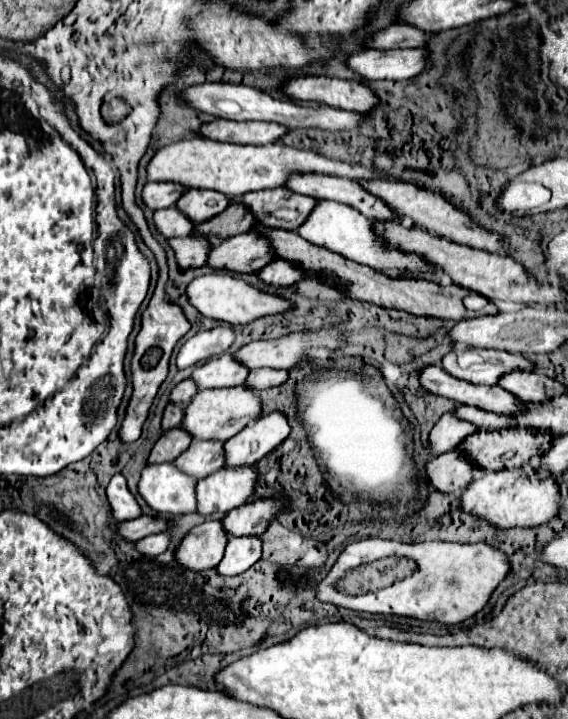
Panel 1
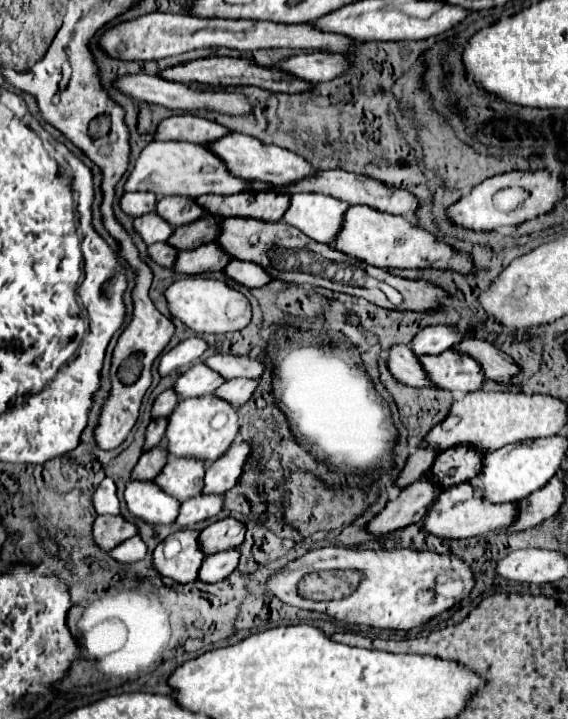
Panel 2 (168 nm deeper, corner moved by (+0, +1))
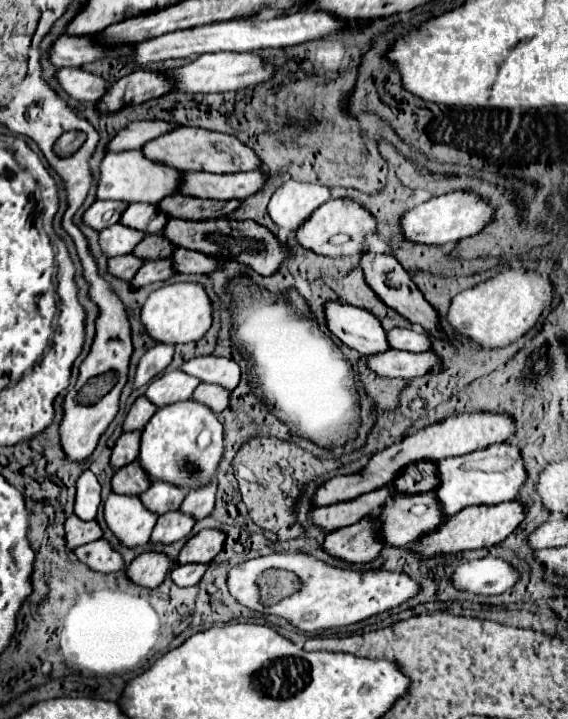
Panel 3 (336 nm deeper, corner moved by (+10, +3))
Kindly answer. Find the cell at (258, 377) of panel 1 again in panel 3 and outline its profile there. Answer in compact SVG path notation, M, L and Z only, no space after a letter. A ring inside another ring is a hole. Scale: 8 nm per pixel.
M199 384L193 392L193 400L199 404L205 404L207 408L211 408L215 414L223 412L229 406L229 390L225 388L217 388L215 384Z

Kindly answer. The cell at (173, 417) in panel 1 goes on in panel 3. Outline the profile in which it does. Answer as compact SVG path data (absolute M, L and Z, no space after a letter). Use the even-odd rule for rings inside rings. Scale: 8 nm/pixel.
M127 432L121 434L115 442L113 454L111 454L111 468L119 470L125 464L131 464L133 460L137 460L137 444L139 444L139 436L141 432Z

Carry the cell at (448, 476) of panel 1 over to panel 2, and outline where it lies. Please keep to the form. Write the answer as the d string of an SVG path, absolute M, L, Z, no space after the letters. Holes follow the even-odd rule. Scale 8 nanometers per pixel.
M425 474L423 478L415 480L411 486L405 486L399 492L399 496L391 500L387 508L369 522L367 526L369 532L383 536L411 522L419 522L427 514L439 492L441 488L435 486L435 482L431 482L429 474Z

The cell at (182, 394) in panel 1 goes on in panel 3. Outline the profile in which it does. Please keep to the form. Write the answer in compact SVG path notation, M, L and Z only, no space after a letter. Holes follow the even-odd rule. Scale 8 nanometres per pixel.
M143 396L137 398L133 402L133 406L129 408L129 414L127 418L123 420L123 432L133 432L133 430L141 430L149 420L151 416L155 414L157 408L153 408L153 404L149 404Z

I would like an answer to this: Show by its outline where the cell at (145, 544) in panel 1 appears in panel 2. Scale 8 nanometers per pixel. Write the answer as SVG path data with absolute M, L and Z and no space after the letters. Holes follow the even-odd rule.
M137 536L137 538L129 538L127 542L121 542L115 550L111 550L111 556L119 562L131 564L131 562L143 560L147 556L147 552L149 552L147 544L143 542L141 536Z

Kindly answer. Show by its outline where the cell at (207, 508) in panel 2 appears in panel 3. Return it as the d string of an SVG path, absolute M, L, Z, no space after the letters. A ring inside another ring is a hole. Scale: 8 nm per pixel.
M167 512L165 516L159 516L151 540L153 544L173 544L181 538L185 538L195 526L195 520L189 520L189 516L181 516L177 512Z

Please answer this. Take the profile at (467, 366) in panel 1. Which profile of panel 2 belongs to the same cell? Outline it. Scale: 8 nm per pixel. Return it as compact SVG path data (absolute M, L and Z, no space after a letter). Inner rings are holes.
M455 348L437 356L419 356L419 362L427 374L431 374L431 380L443 390L469 394L483 388L481 364Z

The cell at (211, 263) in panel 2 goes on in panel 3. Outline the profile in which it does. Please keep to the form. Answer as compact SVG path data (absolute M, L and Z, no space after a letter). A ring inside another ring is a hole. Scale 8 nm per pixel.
M153 260L153 262L143 262L143 266L135 272L131 286L133 288L143 288L147 284L159 282L159 280L169 280L173 276L173 266L171 260Z

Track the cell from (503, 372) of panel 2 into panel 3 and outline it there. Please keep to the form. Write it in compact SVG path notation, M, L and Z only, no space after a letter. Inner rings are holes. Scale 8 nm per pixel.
M365 250L361 254L361 270L365 276L365 282L369 284L369 288L381 298L383 304L387 304L389 308L393 308L395 312L399 312L401 316L405 316L409 322L413 324L421 324L427 332L431 332L433 336L441 336L441 328L439 328L439 320L435 310L431 308L431 304L427 304L427 300L423 298L423 294L419 292L419 288L415 286L415 282L411 280L411 276L405 272L405 268L395 260L395 256L391 254L373 254L369 250Z

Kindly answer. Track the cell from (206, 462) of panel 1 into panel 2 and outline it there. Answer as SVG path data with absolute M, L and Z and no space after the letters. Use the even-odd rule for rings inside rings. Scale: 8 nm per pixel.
M171 456L155 482L159 482L159 486L163 486L163 490L167 490L169 494L175 494L175 498L185 502L187 498L203 490L205 466L207 462L203 462L201 458Z

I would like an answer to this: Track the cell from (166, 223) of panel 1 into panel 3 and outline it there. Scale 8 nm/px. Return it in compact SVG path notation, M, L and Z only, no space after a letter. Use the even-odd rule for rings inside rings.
M113 224L113 228L99 232L99 246L107 258L129 254L141 240L141 232L133 232L133 228L125 228L123 224Z

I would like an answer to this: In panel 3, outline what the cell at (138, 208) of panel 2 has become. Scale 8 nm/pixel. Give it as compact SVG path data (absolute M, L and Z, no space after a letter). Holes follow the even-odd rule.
M97 200L97 202L93 202L93 204L85 210L83 222L85 222L89 228L101 232L103 228L109 228L109 226L117 224L119 218L121 218L121 212L123 212L125 208L127 208L127 204L121 204L121 202Z

